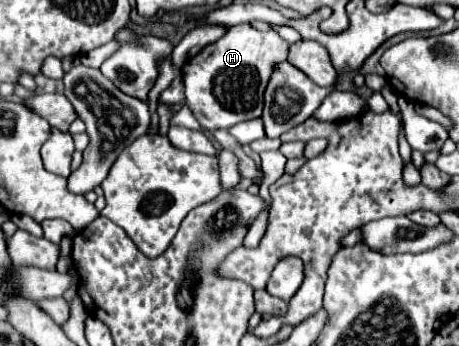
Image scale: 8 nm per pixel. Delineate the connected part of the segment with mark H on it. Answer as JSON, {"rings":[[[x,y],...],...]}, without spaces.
{"rings":[[[249,23],[227,27],[225,35],[187,59],[181,75],[185,83],[187,105],[201,127],[209,131],[233,127],[241,121],[257,119],[263,111],[263,91],[277,63],[285,61],[289,43],[275,29],[257,31]]]}

